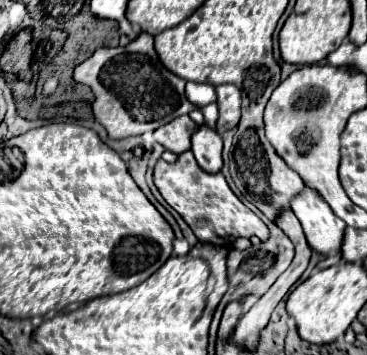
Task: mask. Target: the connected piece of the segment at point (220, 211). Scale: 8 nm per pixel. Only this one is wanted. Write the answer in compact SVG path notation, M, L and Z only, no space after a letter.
M190 151L180 153L176 163L166 163L166 161L160 159L156 163L156 169L154 169L154 183L160 191L160 195L164 197L164 201L182 215L182 219L194 231L198 241L228 247L238 237L256 235L262 241L268 239L266 225L230 191L224 177L204 173L200 169L200 165L196 165L196 159Z

